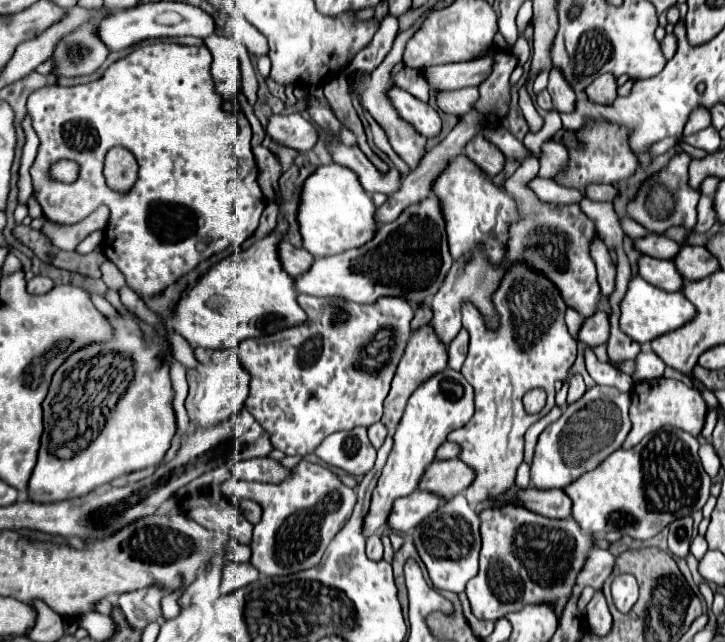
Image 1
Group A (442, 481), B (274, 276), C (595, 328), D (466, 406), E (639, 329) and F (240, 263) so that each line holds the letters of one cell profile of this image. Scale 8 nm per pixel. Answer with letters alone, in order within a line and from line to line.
A
B F
C
D
E

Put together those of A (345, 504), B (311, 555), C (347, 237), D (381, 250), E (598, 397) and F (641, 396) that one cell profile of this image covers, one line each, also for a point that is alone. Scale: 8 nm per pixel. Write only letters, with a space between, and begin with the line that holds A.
A B
C
D
E
F

